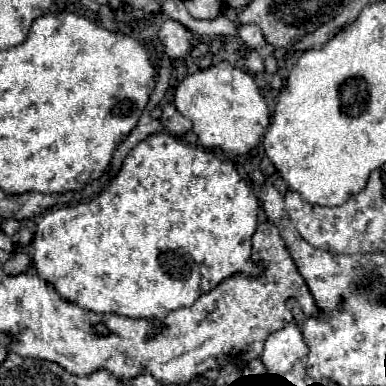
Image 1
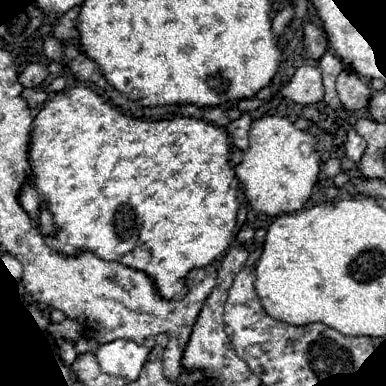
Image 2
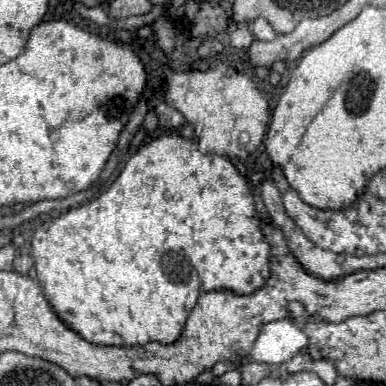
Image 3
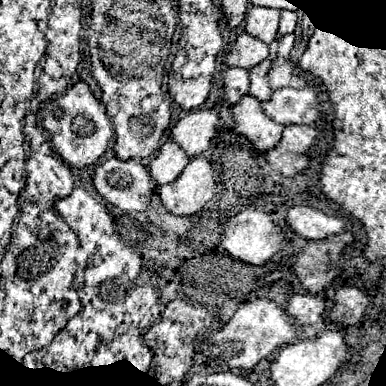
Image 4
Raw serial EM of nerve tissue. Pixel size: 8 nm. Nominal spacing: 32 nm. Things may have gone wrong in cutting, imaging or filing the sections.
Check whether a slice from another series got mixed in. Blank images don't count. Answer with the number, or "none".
4

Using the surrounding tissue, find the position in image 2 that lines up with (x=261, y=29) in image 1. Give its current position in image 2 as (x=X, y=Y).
(x=365, y=150)

